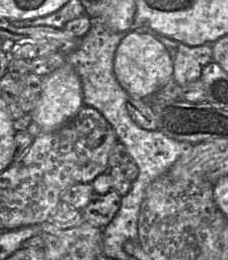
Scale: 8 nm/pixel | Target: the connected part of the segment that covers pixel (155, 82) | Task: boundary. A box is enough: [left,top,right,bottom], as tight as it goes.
[114,33,173,98]

